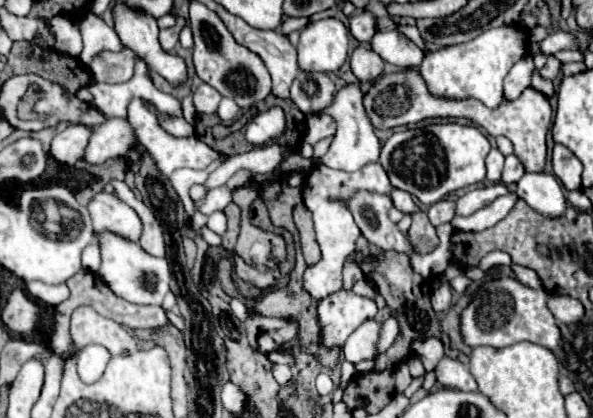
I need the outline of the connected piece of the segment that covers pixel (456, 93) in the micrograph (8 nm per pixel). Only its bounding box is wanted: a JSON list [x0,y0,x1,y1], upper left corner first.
[418,24,528,108]

